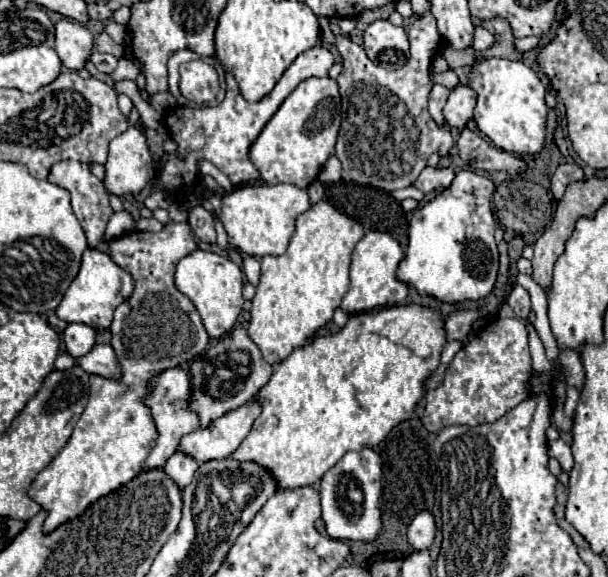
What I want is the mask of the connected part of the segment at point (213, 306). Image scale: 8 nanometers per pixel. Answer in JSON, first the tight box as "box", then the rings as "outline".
{"box":[175,250,243,338],"outline":[[[195,250],[177,264],[175,286],[193,302],[209,338],[221,338],[233,330],[233,324],[243,310],[243,272],[235,262],[213,252]]]}

